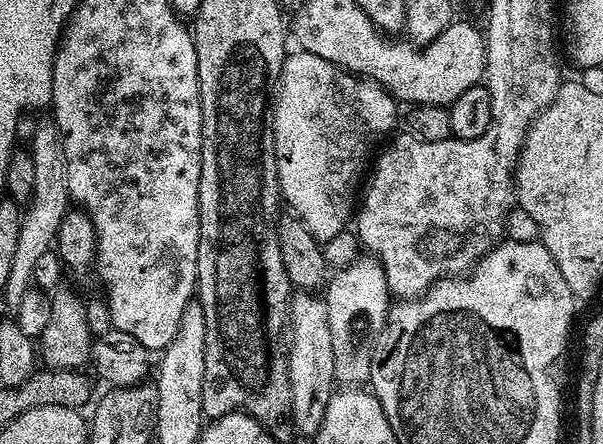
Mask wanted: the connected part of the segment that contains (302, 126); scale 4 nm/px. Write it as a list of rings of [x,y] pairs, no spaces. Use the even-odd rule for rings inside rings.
[[[298,49],[295,52],[295,55],[293,52],[286,56],[276,88],[276,98],[272,103],[278,184],[283,200],[294,206],[293,214],[302,220],[315,239],[327,241],[336,238],[345,229],[349,219],[351,222],[360,188],[367,178],[375,154],[374,146],[393,129],[398,119],[399,104],[381,83],[352,75],[335,63],[324,61],[307,51]]]

